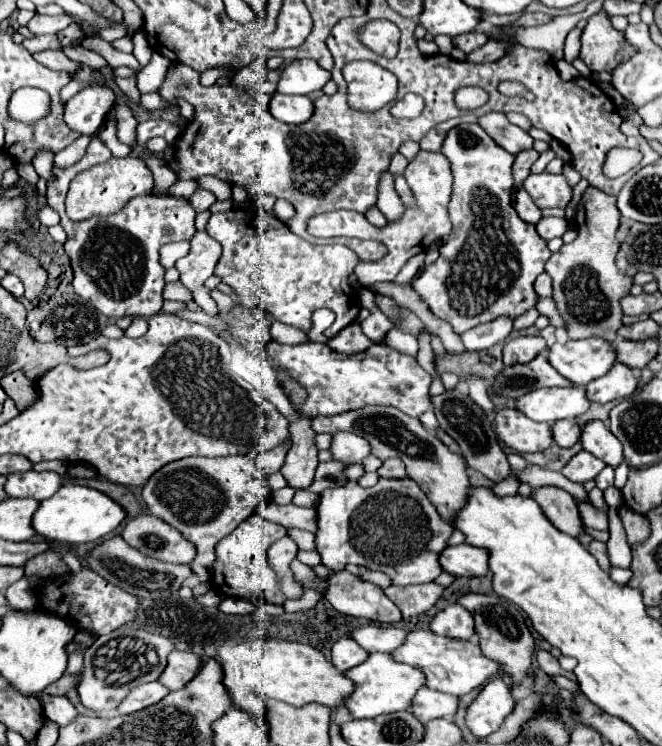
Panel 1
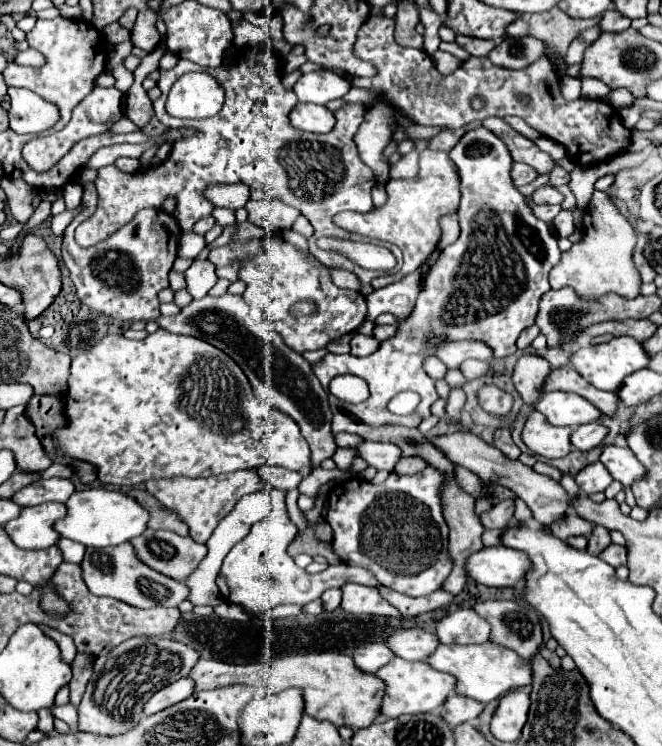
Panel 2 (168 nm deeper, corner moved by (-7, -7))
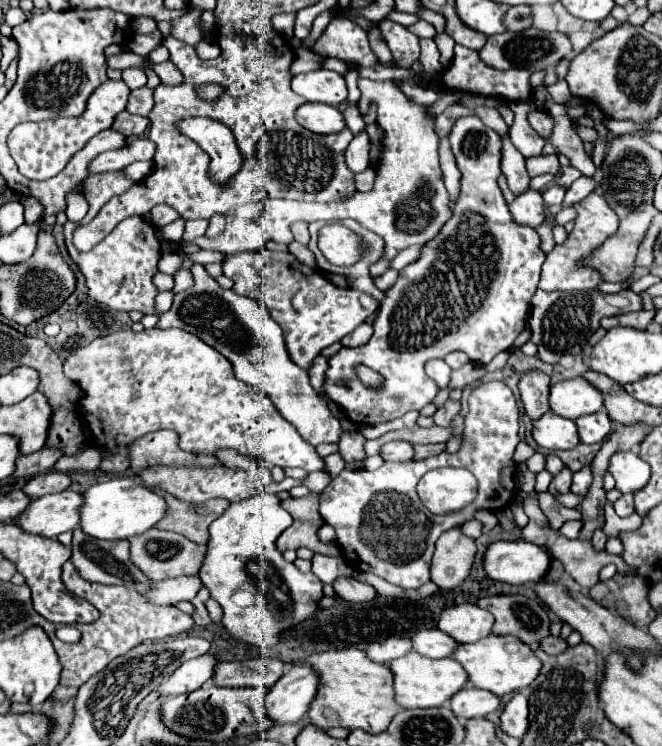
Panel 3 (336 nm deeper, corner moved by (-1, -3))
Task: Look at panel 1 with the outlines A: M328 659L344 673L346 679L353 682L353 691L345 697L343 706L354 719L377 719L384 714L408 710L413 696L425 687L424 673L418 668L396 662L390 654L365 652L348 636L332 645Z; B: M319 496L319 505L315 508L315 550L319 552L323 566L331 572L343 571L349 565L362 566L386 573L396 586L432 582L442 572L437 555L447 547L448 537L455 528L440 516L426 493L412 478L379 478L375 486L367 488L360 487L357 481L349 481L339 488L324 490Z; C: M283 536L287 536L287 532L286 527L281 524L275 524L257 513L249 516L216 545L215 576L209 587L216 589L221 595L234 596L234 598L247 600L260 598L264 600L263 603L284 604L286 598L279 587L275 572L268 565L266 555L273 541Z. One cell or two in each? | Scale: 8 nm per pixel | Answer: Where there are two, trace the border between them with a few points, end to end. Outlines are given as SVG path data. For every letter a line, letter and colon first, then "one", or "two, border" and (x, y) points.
A: two, border (369, 653), (366, 659), (343, 672)
B: one
C: one

